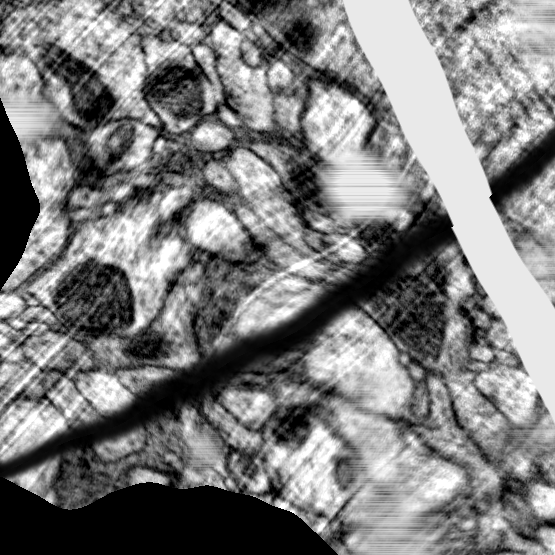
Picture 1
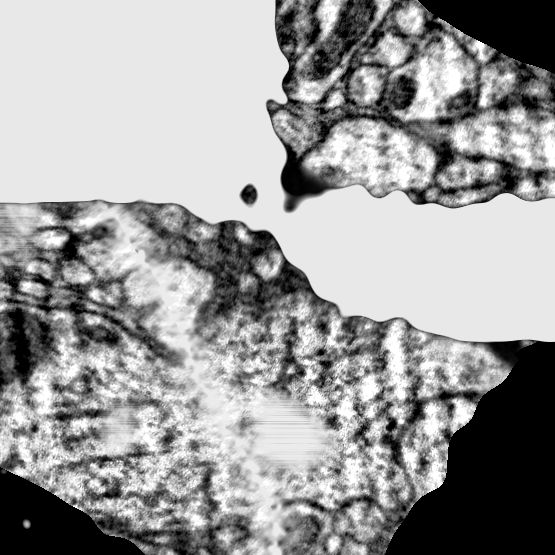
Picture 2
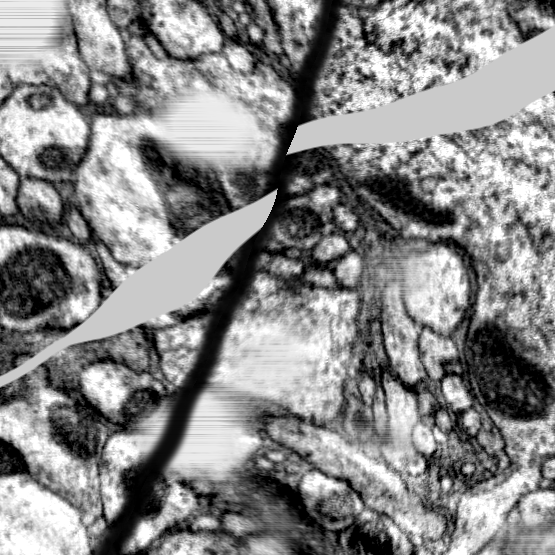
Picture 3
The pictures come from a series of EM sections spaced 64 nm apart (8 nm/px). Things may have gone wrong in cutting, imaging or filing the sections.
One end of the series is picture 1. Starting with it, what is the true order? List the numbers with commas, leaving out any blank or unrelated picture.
1, 2, 3

